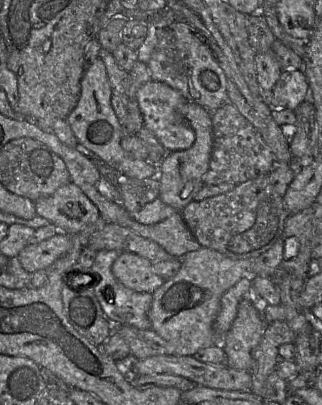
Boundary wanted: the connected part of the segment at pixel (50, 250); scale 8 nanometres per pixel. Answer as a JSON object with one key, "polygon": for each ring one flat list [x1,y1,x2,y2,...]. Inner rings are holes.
{"polygon":[[58,232,55,236,39,243,29,243,17,258,28,273,46,270,53,262,62,257,71,246,70,234]]}

